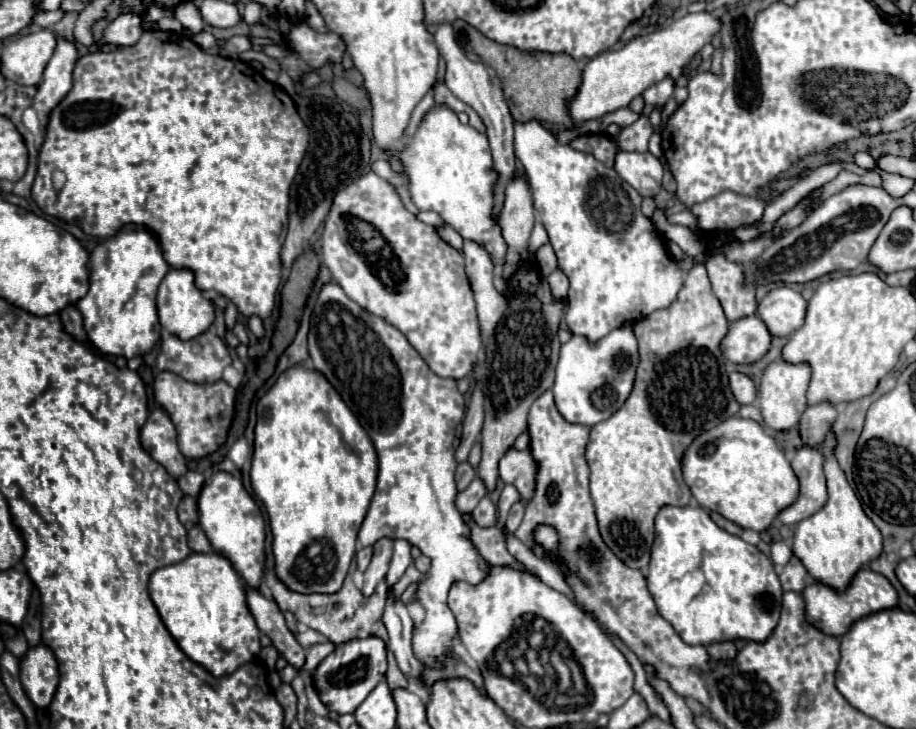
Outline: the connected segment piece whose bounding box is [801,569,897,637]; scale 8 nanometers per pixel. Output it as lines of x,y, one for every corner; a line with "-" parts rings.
859,569
843,593
821,581
813,581
801,591
801,595
805,601
805,619
815,629
835,637
847,633
847,625
851,625
855,617
863,617
863,613
871,613
871,609
883,609
883,605
897,605
897,593
893,585
871,569

